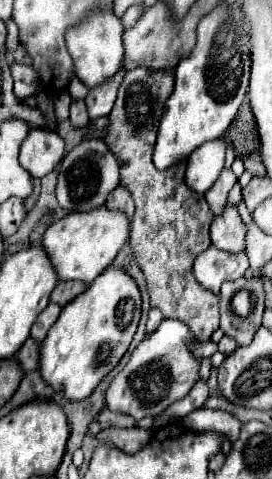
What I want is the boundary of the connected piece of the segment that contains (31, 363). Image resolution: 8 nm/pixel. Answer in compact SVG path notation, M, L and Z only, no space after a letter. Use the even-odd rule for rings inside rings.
M29 338L17 352L17 362L21 364L23 372L33 372L39 366L39 344Z

